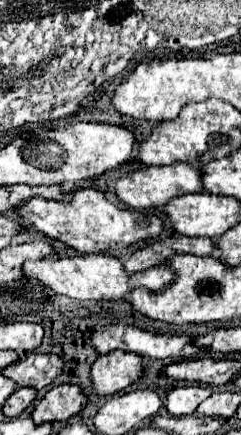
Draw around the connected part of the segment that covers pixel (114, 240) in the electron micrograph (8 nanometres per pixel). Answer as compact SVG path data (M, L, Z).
M78 189L70 203L34 197L18 209L18 215L28 221L26 227L38 229L44 235L58 239L80 253L102 253L108 249L126 249L144 239L156 239L164 233L164 221L158 215L138 213L134 209L120 209L110 203L102 191Z

